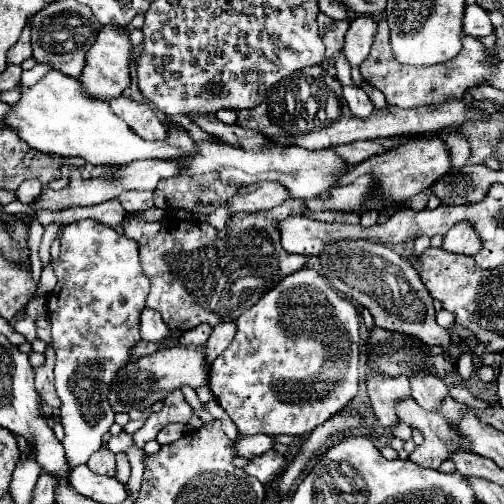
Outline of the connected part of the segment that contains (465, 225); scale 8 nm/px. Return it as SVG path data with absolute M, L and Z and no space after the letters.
M458 222L446 232L442 248L448 252L474 256L482 248L482 242L480 242L480 236L476 234L476 230L472 228L470 222Z

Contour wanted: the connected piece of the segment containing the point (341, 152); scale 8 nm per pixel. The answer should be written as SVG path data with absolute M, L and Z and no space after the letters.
M366 140L366 142L350 142L342 146L332 146L332 150L336 150L338 156L346 158L348 164L358 164L372 158L374 154L380 154L384 148L380 140Z

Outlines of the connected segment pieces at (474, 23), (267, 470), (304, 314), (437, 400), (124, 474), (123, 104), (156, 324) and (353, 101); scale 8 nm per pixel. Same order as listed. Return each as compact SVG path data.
M478 4L464 8L464 20L462 20L462 32L474 38L484 38L492 34L492 22L488 18L488 12L480 8Z
M272 450L272 452L266 452L264 456L252 458L252 462L244 470L250 476L256 476L262 484L268 484L282 470L282 466L284 466L284 456Z
M300 268L292 272L292 276L284 276L270 292L266 292L256 306L248 308L238 320L238 332L232 340L232 344L212 362L210 372L210 390L216 398L216 402L226 410L226 414L236 424L240 436L254 436L254 434L288 434L288 436L302 436L306 432L312 432L316 426L324 424L330 416L340 412L358 392L358 360L360 360L360 332L358 332L358 314L354 304L346 296L338 296L336 290L328 286L324 276L320 276L312 268Z
M414 372L410 384L412 384L412 398L428 412L436 412L444 402L444 398L448 396L448 386L444 384L444 380L424 376L424 372Z
M116 454L116 468L118 468L116 478L122 484L126 484L128 478L130 478L130 462L128 462L128 456L126 454Z
M120 94L118 98L108 100L108 104L110 104L112 112L116 116L120 116L124 122L128 122L128 126L138 136L142 136L144 140L164 140L166 126L160 122L160 118L152 110L152 106L134 102L124 94Z
M144 306L140 316L140 334L142 334L142 340L148 340L148 342L164 342L170 336L170 328L164 324L160 312Z
M342 86L342 94L344 94L344 100L348 102L350 110L356 116L368 116L368 114L372 114L374 106L372 106L368 94L360 86Z

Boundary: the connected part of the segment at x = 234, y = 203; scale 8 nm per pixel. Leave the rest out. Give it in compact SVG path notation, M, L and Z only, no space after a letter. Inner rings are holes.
M260 182L252 184L248 188L240 188L236 196L232 196L226 202L226 208L230 214L238 212L260 212L260 210L270 210L274 206L280 206L288 198L288 192L280 188L280 184L270 184L270 182Z

